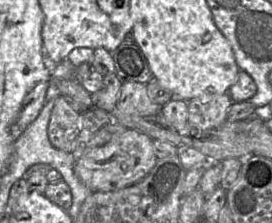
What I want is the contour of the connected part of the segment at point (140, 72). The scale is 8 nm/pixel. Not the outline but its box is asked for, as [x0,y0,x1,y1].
[112,41,153,84]

